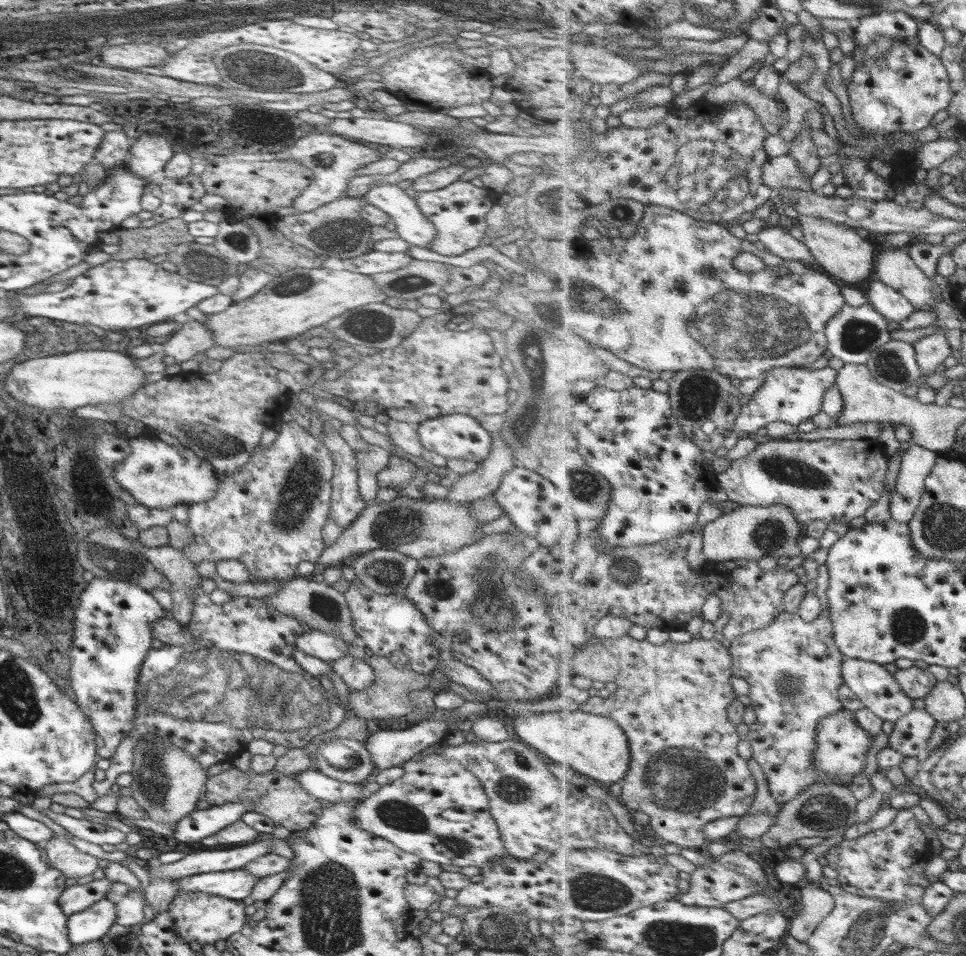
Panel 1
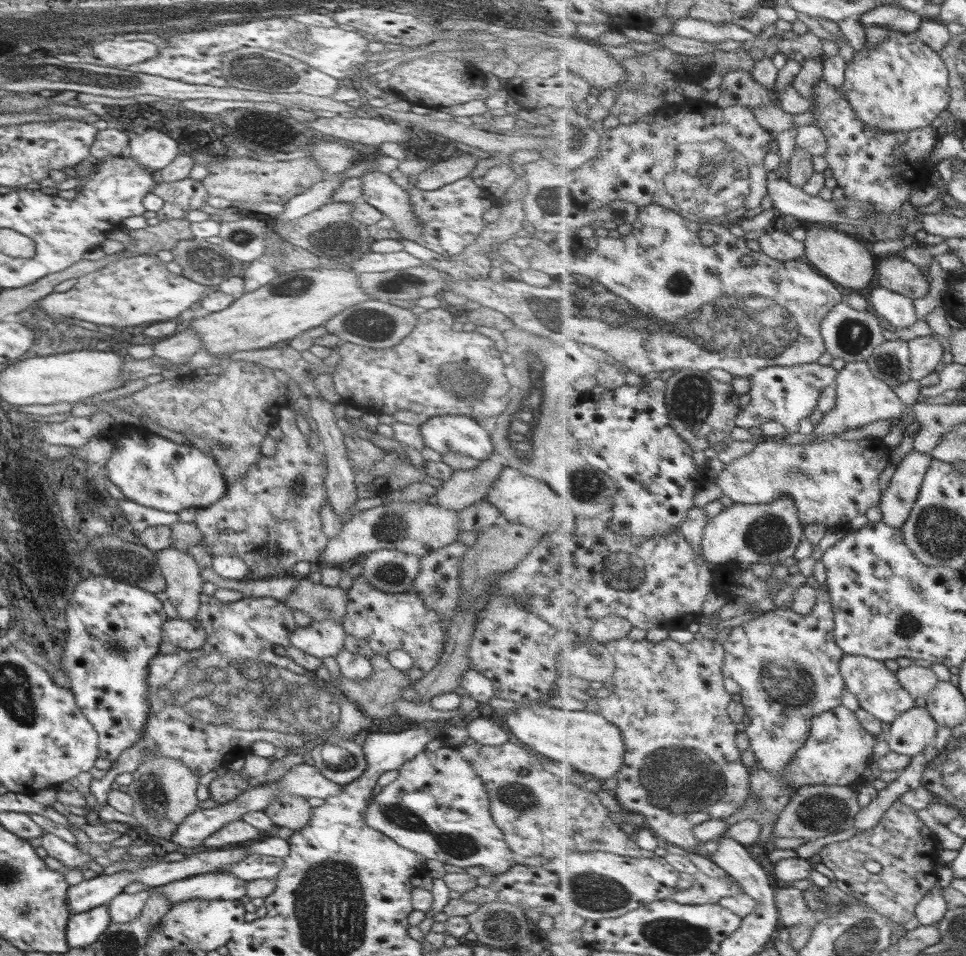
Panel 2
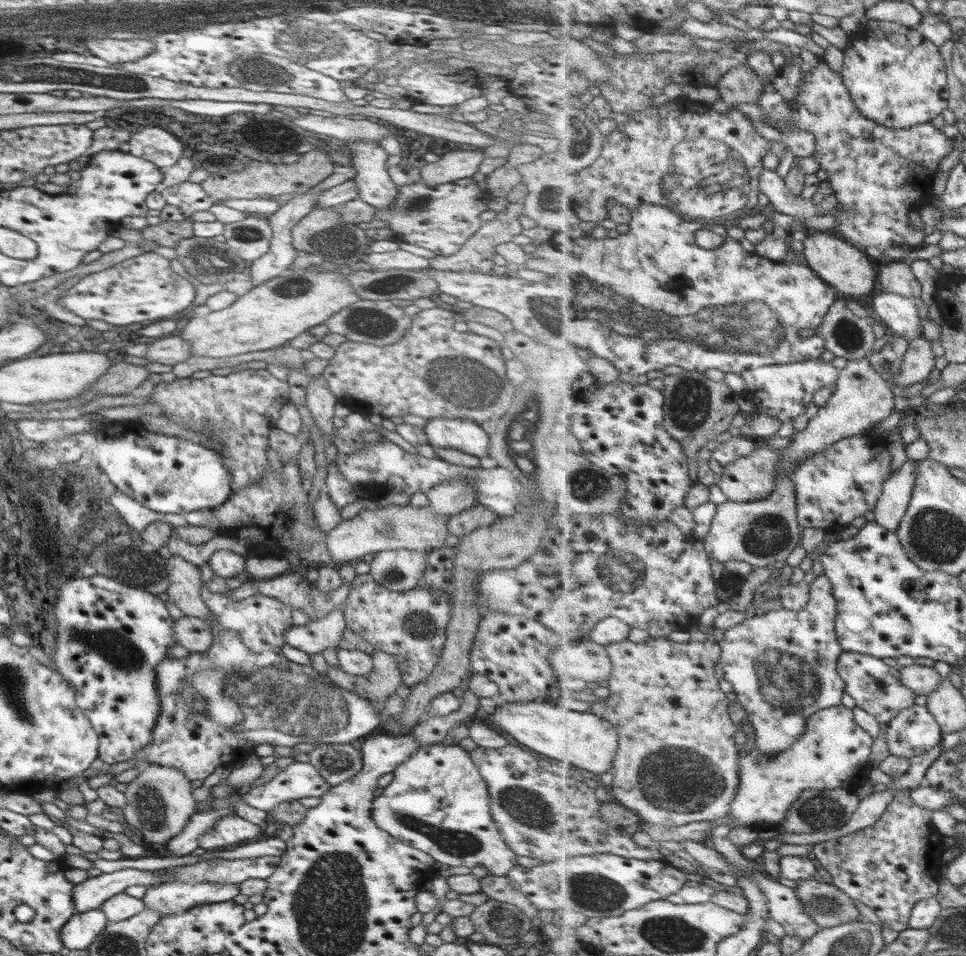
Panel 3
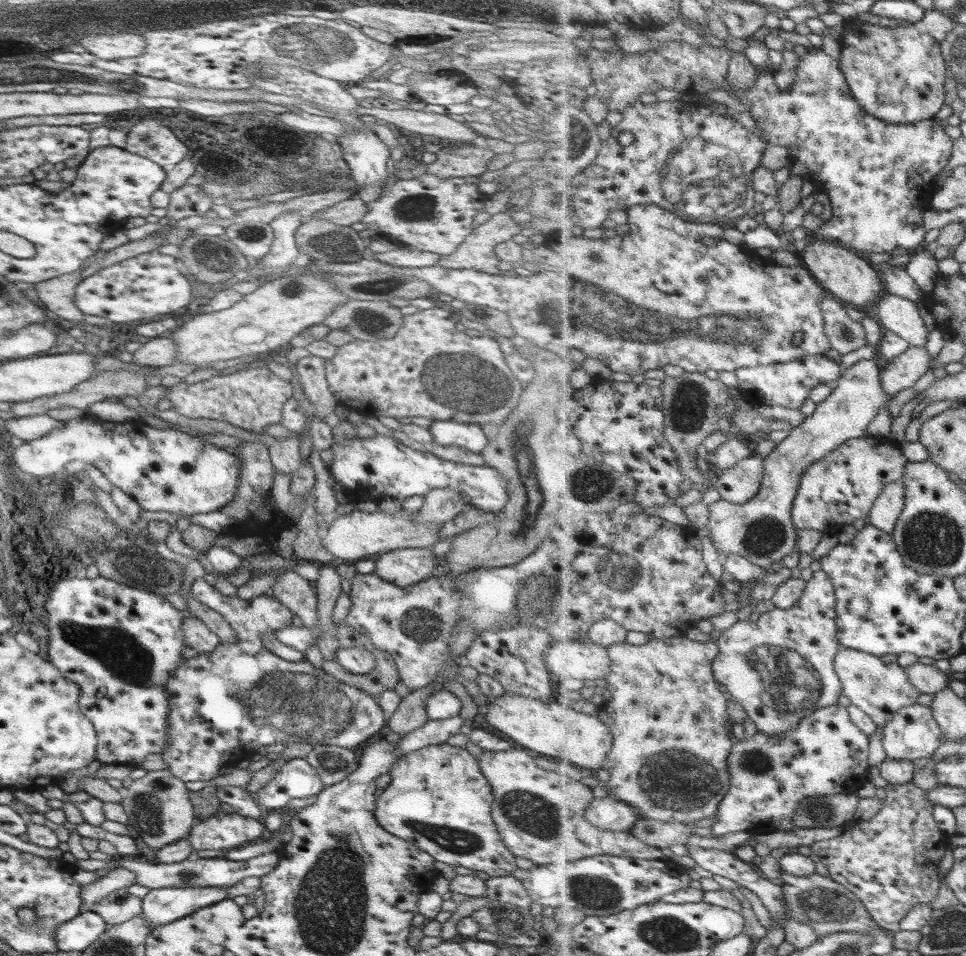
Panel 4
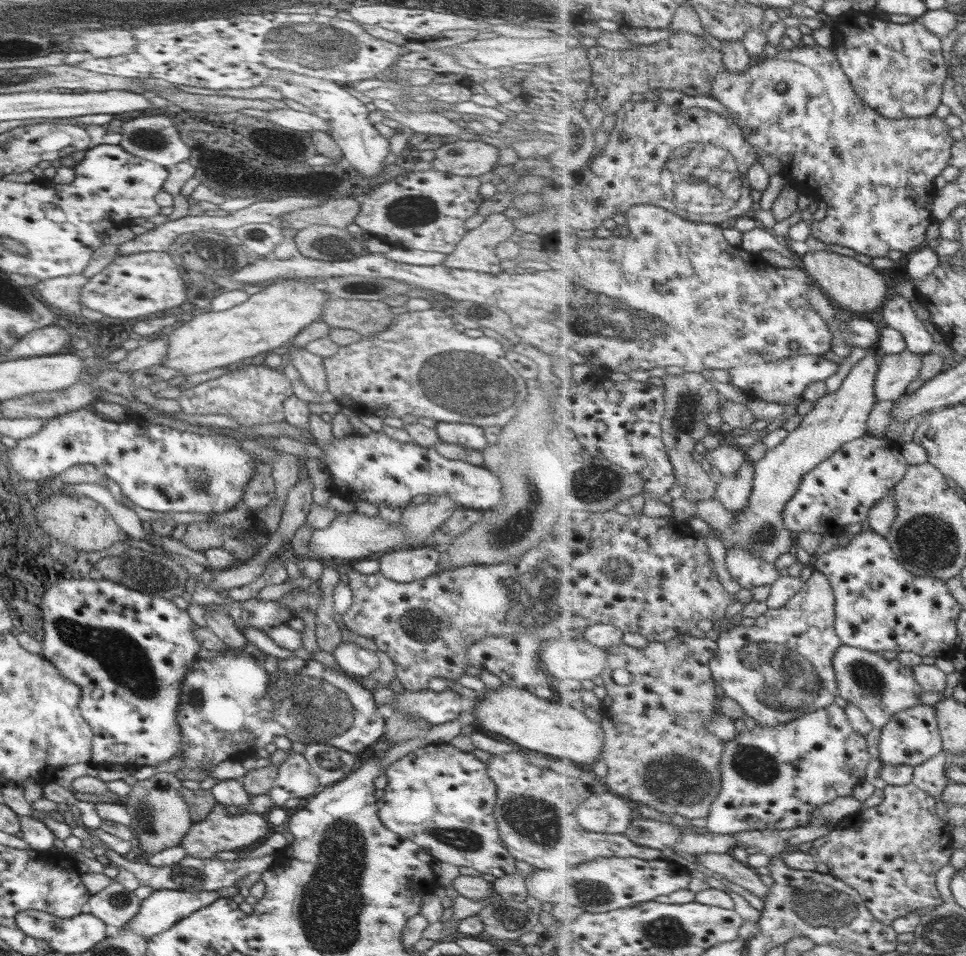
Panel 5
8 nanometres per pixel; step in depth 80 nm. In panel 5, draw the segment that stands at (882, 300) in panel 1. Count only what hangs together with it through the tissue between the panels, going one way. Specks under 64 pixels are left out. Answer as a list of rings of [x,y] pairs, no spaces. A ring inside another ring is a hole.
[[[896,294],[886,301],[882,306],[882,318],[886,326],[903,333],[911,352],[924,355],[935,351],[935,340],[931,332],[923,326],[923,322],[917,318],[915,310],[904,296]]]

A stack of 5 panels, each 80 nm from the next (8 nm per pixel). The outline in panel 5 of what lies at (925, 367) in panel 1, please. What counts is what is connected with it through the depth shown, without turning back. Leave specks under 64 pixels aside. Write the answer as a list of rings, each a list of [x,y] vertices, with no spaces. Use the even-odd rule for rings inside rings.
[[[909,349],[894,355],[880,355],[881,369],[875,382],[879,401],[899,400],[907,392],[909,384],[921,374],[923,355]]]

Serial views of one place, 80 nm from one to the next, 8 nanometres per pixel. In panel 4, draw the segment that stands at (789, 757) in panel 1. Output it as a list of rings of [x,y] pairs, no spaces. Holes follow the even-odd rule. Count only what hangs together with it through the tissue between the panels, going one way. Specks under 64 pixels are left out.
[[[823,569],[813,572],[813,576],[807,581],[806,591],[803,597],[799,599],[799,603],[791,609],[775,608],[769,612],[761,613],[758,616],[752,616],[749,620],[737,621],[733,626],[720,633],[718,638],[718,646],[720,648],[719,657],[714,661],[714,676],[718,682],[727,688],[727,695],[740,703],[751,721],[756,725],[758,731],[767,734],[769,737],[777,737],[777,735],[785,735],[795,729],[804,717],[811,717],[812,712],[820,708],[829,708],[831,705],[837,704],[843,695],[842,680],[839,678],[838,671],[835,668],[835,658],[842,650],[842,642],[838,636],[838,612],[836,609],[836,590],[834,582]]]

